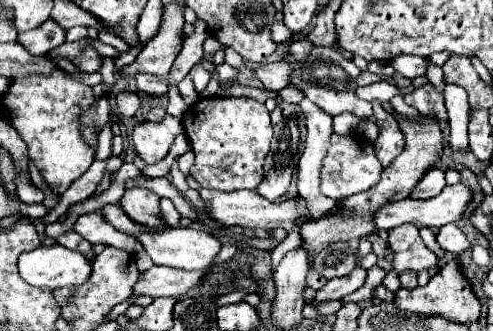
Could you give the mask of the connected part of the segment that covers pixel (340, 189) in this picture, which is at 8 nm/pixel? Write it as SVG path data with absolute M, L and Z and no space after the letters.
M353 133L349 135L331 135L331 143L329 143L329 151L323 159L323 167L321 167L321 191L323 195L339 201L345 197L351 197L355 193L361 193L365 189L371 189L379 177L381 177L383 167L379 165L375 151L373 151L373 143L359 137L355 139Z

